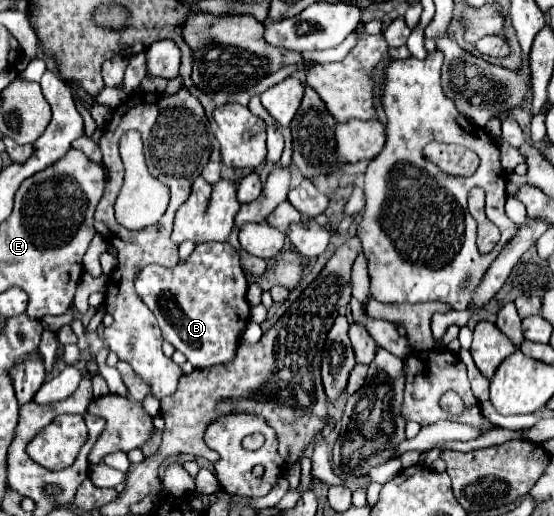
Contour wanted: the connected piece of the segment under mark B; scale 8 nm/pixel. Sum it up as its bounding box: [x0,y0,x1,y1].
[135,240,249,368]

